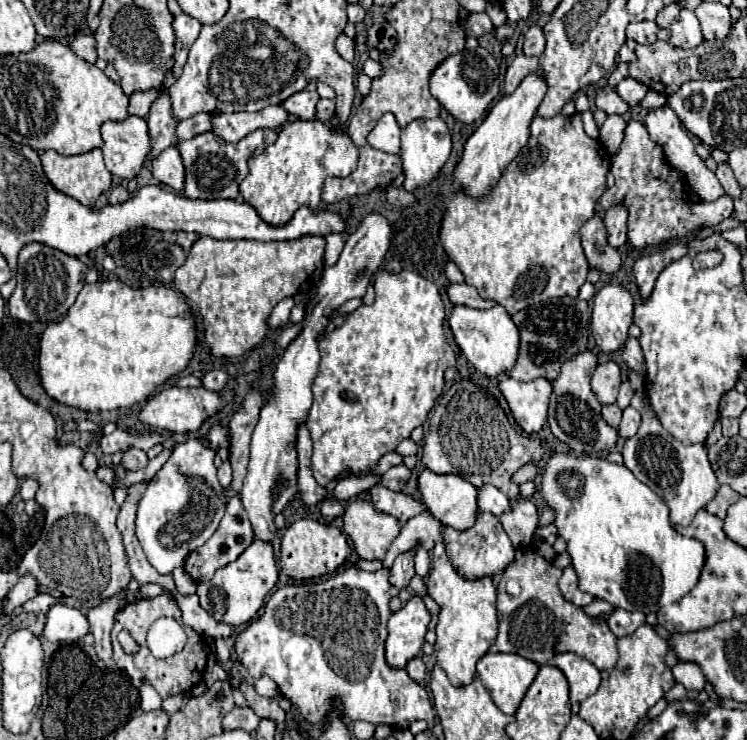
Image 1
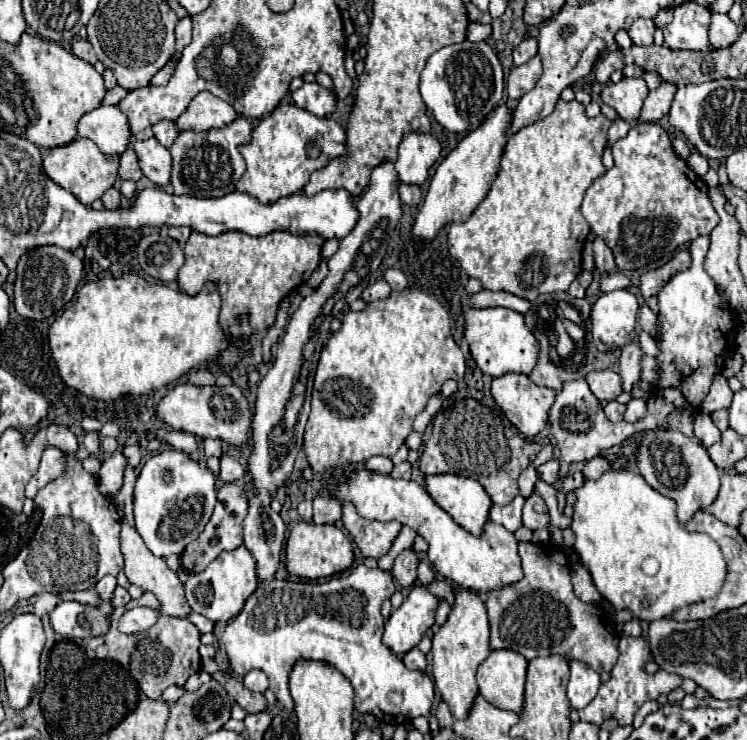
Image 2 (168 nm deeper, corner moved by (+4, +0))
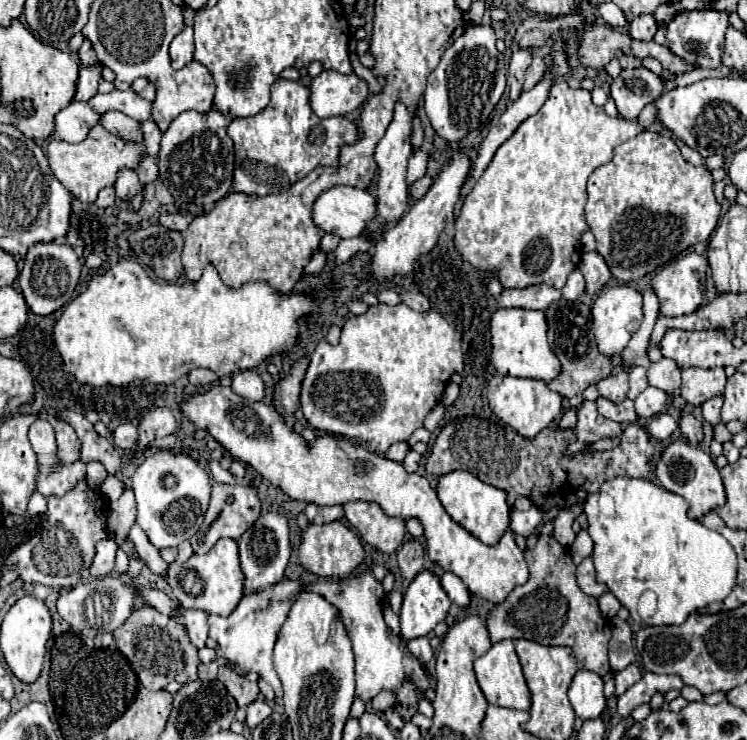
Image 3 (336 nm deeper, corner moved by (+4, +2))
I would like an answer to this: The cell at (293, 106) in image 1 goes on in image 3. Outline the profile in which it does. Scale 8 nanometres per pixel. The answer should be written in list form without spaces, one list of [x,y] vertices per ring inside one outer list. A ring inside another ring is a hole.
[[[325,70],[311,82],[311,108],[319,118],[345,116],[369,98],[367,82],[355,74]]]

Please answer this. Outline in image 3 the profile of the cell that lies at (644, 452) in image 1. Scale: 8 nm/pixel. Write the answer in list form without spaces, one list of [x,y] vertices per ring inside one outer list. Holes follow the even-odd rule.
[[[685,440],[671,442],[669,448],[663,452],[663,456],[657,464],[657,478],[669,492],[685,498],[685,502],[689,504],[689,516],[695,520],[699,520],[703,514],[707,514],[727,502],[721,474],[715,468],[715,462],[711,460],[711,456],[705,454],[701,448],[693,448]]]

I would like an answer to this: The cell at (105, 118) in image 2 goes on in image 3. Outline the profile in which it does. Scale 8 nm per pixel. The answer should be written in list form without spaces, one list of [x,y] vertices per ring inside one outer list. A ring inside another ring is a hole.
[[[71,102],[67,108],[55,114],[55,130],[53,136],[65,142],[81,142],[85,140],[89,128],[93,128],[101,120],[87,102]]]

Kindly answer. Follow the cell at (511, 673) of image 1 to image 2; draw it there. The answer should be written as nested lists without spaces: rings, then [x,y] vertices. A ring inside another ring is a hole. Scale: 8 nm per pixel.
[[[493,650],[477,670],[477,684],[483,698],[501,710],[519,714],[523,708],[527,664],[529,662],[513,650]]]

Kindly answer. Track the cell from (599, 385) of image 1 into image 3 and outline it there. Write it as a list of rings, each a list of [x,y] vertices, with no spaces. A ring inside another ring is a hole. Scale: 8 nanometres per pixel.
[[[619,372],[617,376],[607,376],[597,384],[597,390],[603,398],[611,400],[611,402],[623,402],[627,398],[627,390],[629,390],[629,374],[627,372]]]

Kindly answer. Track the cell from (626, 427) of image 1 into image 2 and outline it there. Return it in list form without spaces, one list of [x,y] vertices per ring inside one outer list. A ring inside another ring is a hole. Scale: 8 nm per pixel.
[[[631,398],[631,400],[627,402],[627,410],[625,410],[623,420],[625,420],[625,422],[637,422],[637,420],[641,420],[641,418],[645,416],[645,412],[647,412],[647,404],[645,404],[643,400]]]

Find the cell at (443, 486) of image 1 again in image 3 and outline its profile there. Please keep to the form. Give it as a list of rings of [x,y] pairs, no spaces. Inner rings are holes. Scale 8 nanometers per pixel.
[[[455,470],[451,474],[443,474],[437,484],[437,496],[439,496],[443,508],[447,510],[447,514],[459,526],[463,526],[469,534],[473,534],[477,540],[481,540],[487,546],[497,544],[501,540],[503,532],[509,530],[509,518],[511,518],[513,508],[507,502],[507,492],[481,482],[471,472]]]

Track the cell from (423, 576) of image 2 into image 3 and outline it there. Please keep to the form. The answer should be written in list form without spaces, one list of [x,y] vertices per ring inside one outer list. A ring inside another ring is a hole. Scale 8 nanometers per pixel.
[[[445,572],[441,576],[441,586],[445,588],[445,592],[449,594],[451,602],[457,602],[459,608],[467,608],[471,602],[471,592],[467,590],[467,586],[463,584],[463,580],[459,576],[455,576],[453,572]]]

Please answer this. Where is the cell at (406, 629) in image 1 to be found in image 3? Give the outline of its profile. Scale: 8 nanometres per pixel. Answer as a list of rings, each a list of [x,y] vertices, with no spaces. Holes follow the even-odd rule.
[[[421,570],[403,594],[401,608],[401,638],[411,640],[427,636],[439,622],[445,620],[451,600],[443,590],[439,576]]]

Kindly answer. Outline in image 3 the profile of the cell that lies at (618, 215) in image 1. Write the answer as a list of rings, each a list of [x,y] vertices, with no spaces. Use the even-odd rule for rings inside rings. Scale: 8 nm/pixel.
[[[587,252],[579,264],[585,280],[587,280],[587,294],[599,294],[603,286],[611,280],[611,272],[605,260],[597,252]]]

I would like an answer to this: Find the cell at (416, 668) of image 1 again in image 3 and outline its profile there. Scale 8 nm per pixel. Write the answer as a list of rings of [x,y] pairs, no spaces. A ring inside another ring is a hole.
[[[427,636],[409,640],[409,642],[407,642],[407,648],[409,648],[409,652],[411,652],[421,664],[427,664],[427,662],[433,658],[433,650],[431,650],[431,644],[429,644],[429,638],[427,638]]]

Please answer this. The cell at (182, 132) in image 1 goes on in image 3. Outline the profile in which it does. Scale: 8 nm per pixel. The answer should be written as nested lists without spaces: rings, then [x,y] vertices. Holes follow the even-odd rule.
[[[153,120],[139,122],[143,130],[143,140],[141,142],[127,142],[111,132],[107,132],[101,124],[91,128],[87,138],[79,144],[71,144],[65,140],[53,138],[47,146],[47,156],[49,156],[49,166],[53,174],[59,178],[59,182],[81,202],[93,202],[99,194],[99,190],[113,186],[117,172],[123,168],[137,170],[139,160],[143,156],[157,156],[159,154],[159,142],[161,142],[161,130]]]

